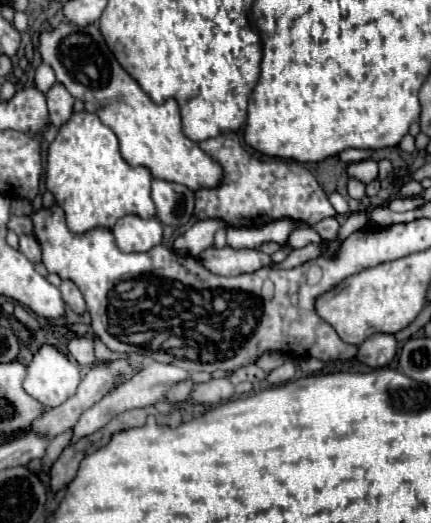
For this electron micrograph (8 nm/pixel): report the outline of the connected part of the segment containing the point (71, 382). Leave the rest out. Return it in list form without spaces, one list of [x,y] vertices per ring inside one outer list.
[[[43,344],[27,366],[23,388],[47,408],[55,408],[75,394],[79,382],[79,364],[57,346]]]

